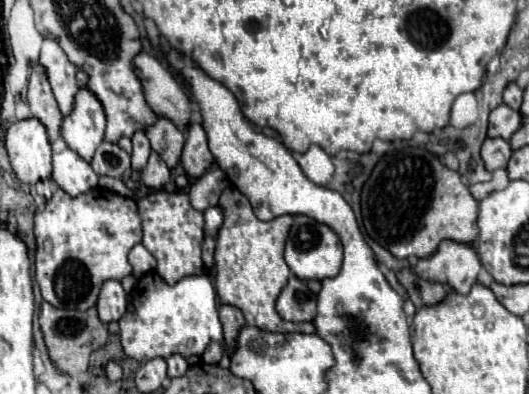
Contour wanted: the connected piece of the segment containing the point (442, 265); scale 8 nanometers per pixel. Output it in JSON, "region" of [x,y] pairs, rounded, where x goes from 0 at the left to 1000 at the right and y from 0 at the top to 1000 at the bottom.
{"region":[[[837,609],[826,640],[811,655],[792,655],[781,685],[788,690],[788,701],[826,711],[871,746],[887,746],[894,716],[902,716],[909,665],[890,619]]]}

